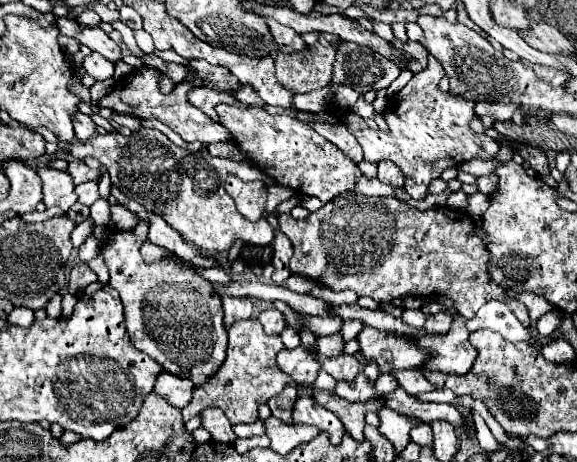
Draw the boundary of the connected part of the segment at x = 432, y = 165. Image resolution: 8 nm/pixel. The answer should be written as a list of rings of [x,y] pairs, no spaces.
[[[429,57],[429,65],[415,73],[413,79],[393,97],[391,101],[390,113],[385,115],[387,120],[388,131],[383,133],[379,129],[363,129],[363,131],[355,131],[351,129],[351,133],[357,137],[361,149],[363,149],[363,161],[371,163],[379,163],[383,160],[391,160],[405,175],[405,185],[403,189],[413,197],[413,199],[423,199],[427,195],[427,185],[431,179],[439,177],[443,169],[447,167],[455,167],[463,161],[469,159],[491,159],[497,151],[499,151],[499,143],[497,139],[485,137],[485,135],[477,135],[469,129],[469,121],[473,119],[473,103],[463,101],[459,97],[455,97],[453,93],[441,93],[437,89],[437,81],[443,77],[443,67],[439,65],[439,61],[435,57]]]

